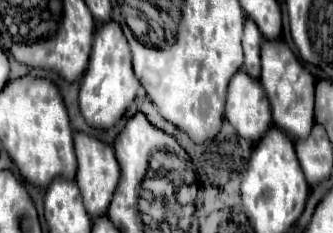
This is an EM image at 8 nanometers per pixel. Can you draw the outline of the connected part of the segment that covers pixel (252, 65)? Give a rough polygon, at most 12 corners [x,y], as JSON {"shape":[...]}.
{"shape":[[250,19],[244,25],[244,73],[258,79],[262,35]]}

